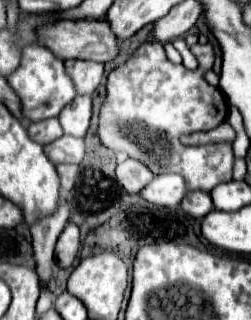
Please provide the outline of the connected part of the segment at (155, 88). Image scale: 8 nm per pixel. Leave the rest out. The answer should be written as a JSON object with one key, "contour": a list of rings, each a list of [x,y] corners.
{"contour":[[[142,44],[134,50],[134,54],[120,66],[116,66],[106,80],[106,98],[100,108],[98,116],[98,136],[100,142],[114,150],[126,152],[130,158],[146,164],[154,174],[172,172],[180,174],[186,182],[188,190],[204,190],[210,192],[220,182],[230,182],[234,154],[230,144],[210,144],[210,146],[184,146],[180,142],[182,134],[192,134],[196,130],[212,130],[228,118],[228,102],[226,96],[206,82],[204,74],[212,69],[214,64],[214,50],[210,44],[194,44],[194,56],[198,56],[198,68],[191,71],[182,64],[172,64],[166,58],[162,44]]]}

